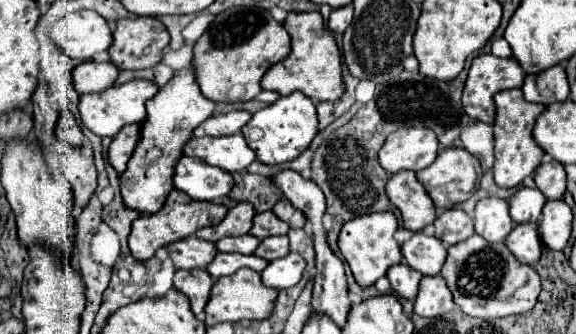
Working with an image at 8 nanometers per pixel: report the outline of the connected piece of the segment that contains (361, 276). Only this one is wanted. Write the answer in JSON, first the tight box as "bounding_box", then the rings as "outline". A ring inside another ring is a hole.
{"bounding_box":[339,211,401,287],"outline":[[[381,211],[381,213],[369,213],[357,219],[351,219],[349,223],[343,225],[341,235],[339,235],[339,249],[343,253],[343,259],[349,263],[353,277],[361,287],[373,285],[379,277],[387,273],[389,267],[401,263],[401,247],[395,241],[395,231],[399,223],[397,217],[391,211]]]}

